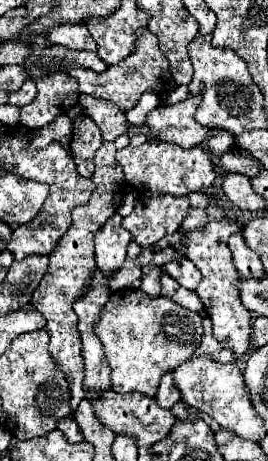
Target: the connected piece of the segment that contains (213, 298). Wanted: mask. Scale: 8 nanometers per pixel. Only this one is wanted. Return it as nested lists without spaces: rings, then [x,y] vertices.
[[[190,192],[186,198],[190,202],[190,210],[178,232],[182,236],[184,256],[190,258],[202,274],[196,294],[202,300],[208,318],[212,320],[214,336],[220,340],[220,344],[224,344],[226,348],[232,348],[236,352],[236,358],[240,358],[250,346],[248,338],[250,338],[250,318],[252,316],[240,302],[240,288],[238,288],[240,276],[236,276],[236,268],[232,264],[228,238],[232,234],[240,232],[242,224],[238,224],[238,220],[230,218],[230,216],[222,216],[220,220],[210,220],[208,208],[210,208],[212,198],[204,192]]]

